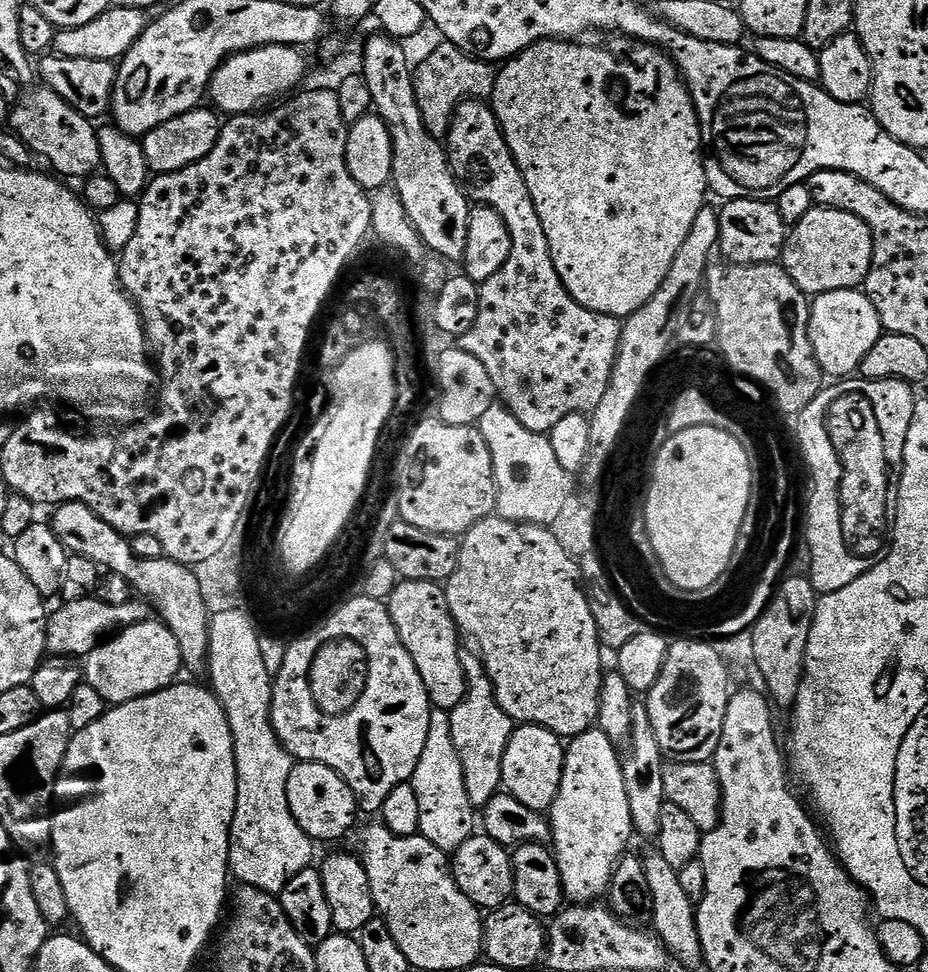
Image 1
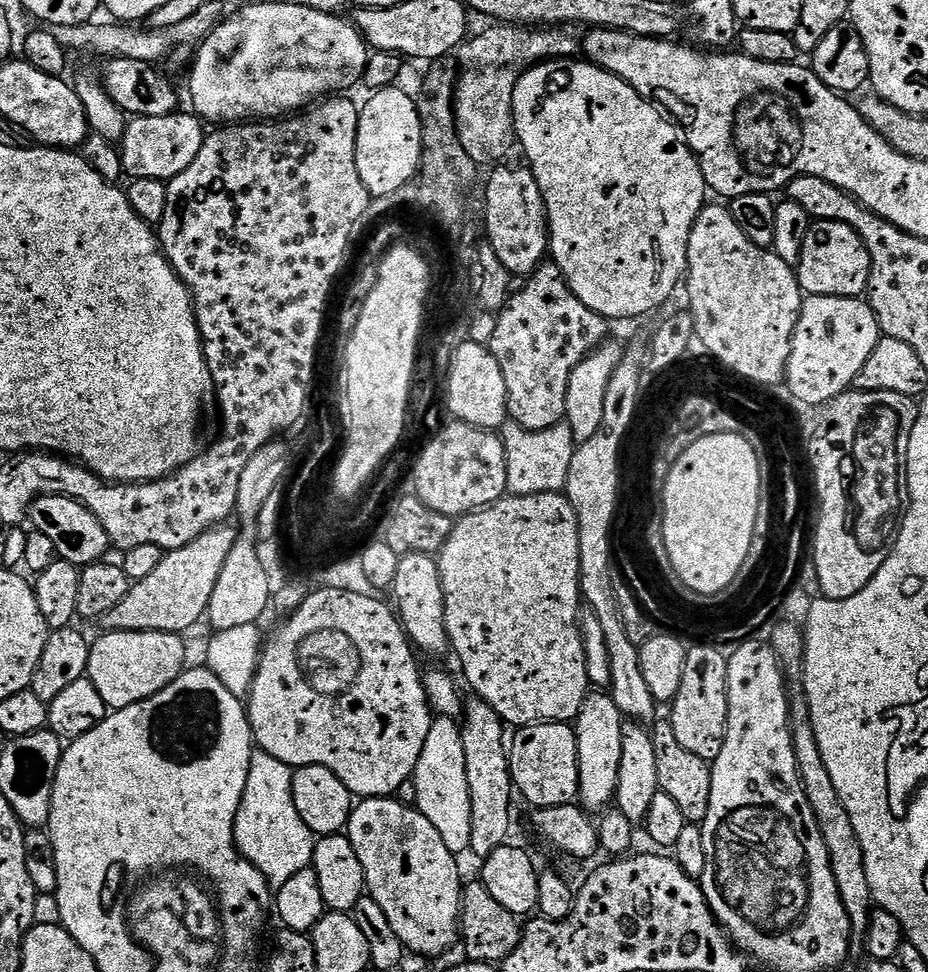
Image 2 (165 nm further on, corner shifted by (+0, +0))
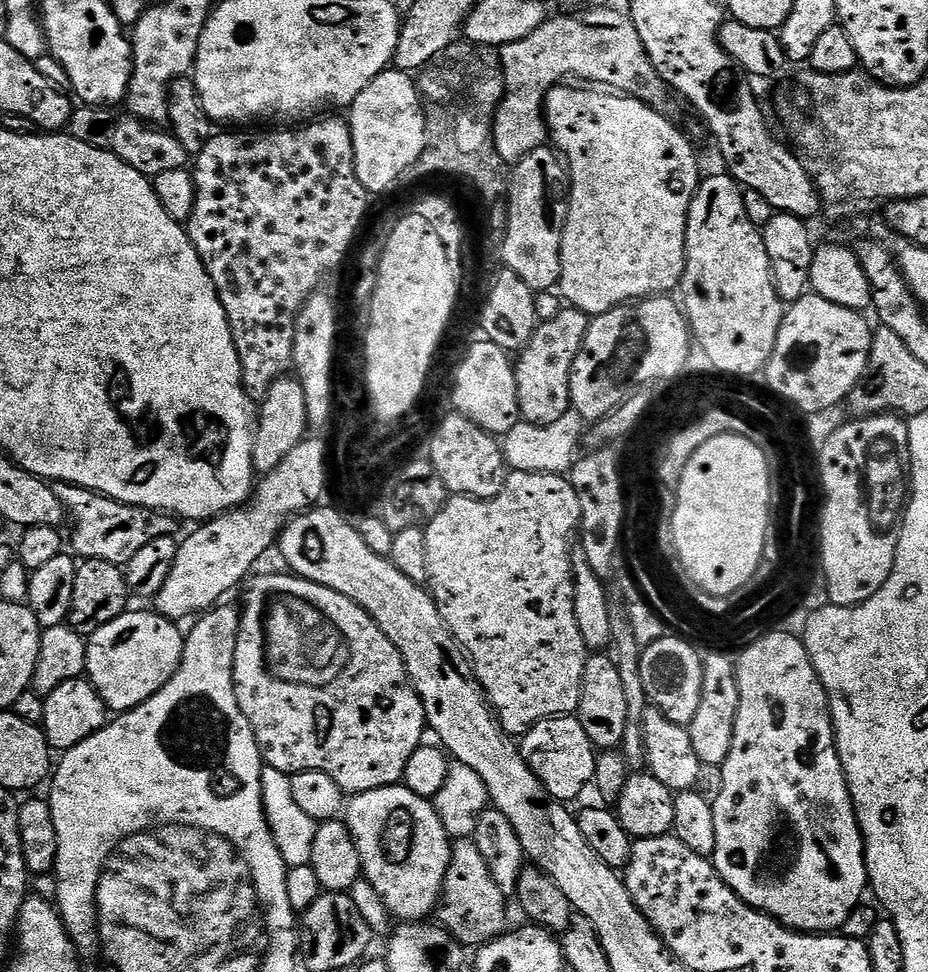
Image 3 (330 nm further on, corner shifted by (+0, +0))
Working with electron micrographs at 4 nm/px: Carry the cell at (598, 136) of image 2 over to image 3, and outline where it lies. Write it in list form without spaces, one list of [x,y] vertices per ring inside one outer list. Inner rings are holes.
[[[557,86],[552,88],[551,91],[548,92],[548,97],[544,103],[544,122],[548,126],[548,134],[550,140],[554,145],[555,151],[559,153],[559,155],[566,161],[568,178],[570,181],[570,187],[568,189],[568,217],[566,218],[566,222],[564,223],[564,233],[562,234],[562,250],[560,251],[560,253],[562,254],[562,270],[560,271],[560,282],[558,285],[559,295],[563,297],[563,299],[567,301],[567,303],[571,305],[571,307],[582,310],[583,312],[587,312],[589,317],[593,317],[606,314],[611,310],[611,308],[619,308],[622,304],[635,302],[650,296],[668,294],[673,290],[679,289],[684,279],[684,247],[686,246],[686,230],[688,229],[688,207],[691,206],[692,199],[694,198],[694,194],[696,193],[696,188],[699,186],[702,179],[702,171],[700,172],[699,166],[696,165],[696,152],[694,149],[692,149],[691,142],[688,141],[687,138],[684,137],[683,134],[680,133],[679,130],[676,129],[675,126],[667,120],[669,117],[665,115],[665,113],[656,112],[653,108],[650,107],[650,105],[644,104],[642,101],[636,100],[632,96],[617,94],[612,90],[593,90],[588,86],[576,86],[580,88],[564,87],[568,86]]]

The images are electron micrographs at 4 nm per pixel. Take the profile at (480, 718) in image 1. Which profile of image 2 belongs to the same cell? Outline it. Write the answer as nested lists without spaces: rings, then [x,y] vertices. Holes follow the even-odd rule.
[[[472,698],[468,705],[463,705],[462,716],[462,746],[466,750],[466,782],[470,782],[470,852],[477,858],[483,858],[494,854],[503,844],[509,843],[512,832],[512,796],[514,800],[514,789],[512,786],[512,775],[508,765],[508,744],[504,731],[506,725],[500,716],[485,700]]]

